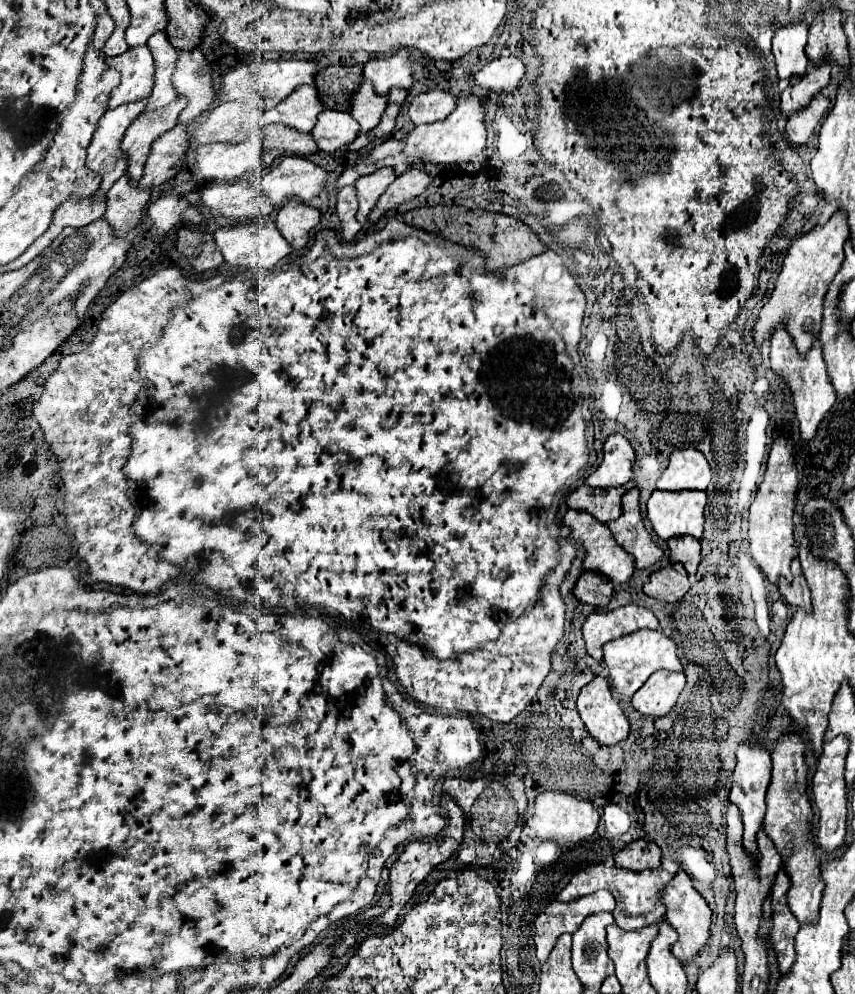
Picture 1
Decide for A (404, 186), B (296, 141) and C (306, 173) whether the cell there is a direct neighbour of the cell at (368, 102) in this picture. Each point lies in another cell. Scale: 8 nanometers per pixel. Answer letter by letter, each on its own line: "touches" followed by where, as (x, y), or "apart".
A: apart
B: apart
C: apart

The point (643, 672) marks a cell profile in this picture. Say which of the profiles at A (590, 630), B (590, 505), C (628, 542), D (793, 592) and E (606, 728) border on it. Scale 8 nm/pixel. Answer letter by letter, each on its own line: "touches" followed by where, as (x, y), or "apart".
A: touches (623, 635)
B: apart
C: apart
D: apart
E: touches (610, 685)

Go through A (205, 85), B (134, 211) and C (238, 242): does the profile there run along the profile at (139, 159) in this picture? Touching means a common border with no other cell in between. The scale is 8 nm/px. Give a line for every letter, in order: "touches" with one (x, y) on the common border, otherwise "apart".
A: touches (185, 105)
B: touches (130, 180)
C: apart

